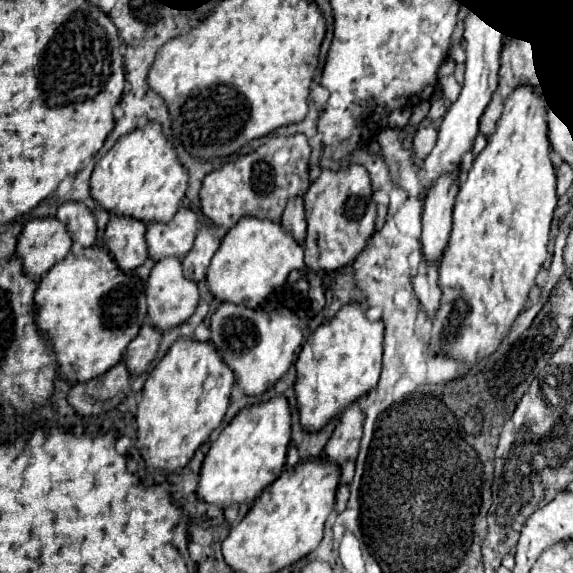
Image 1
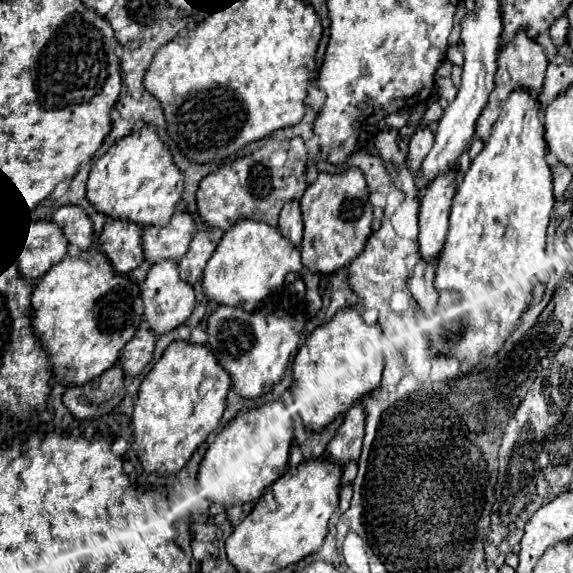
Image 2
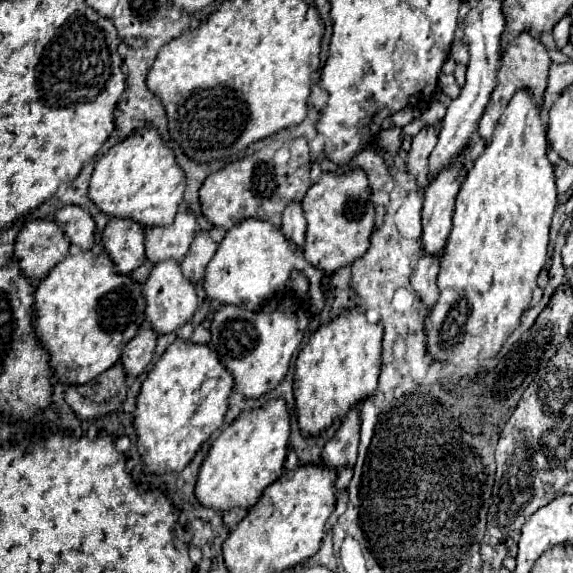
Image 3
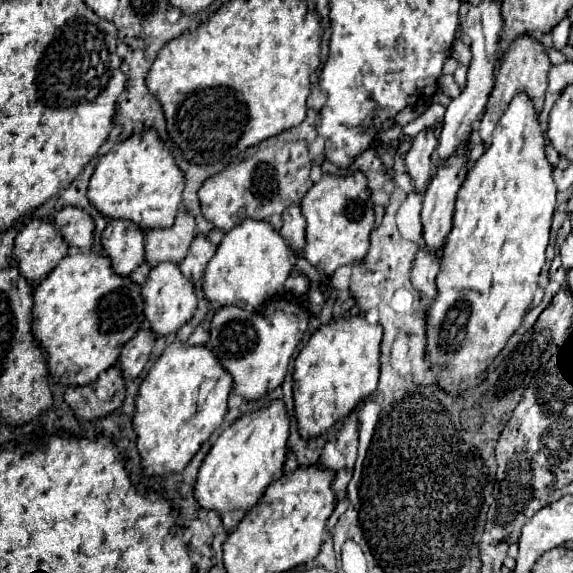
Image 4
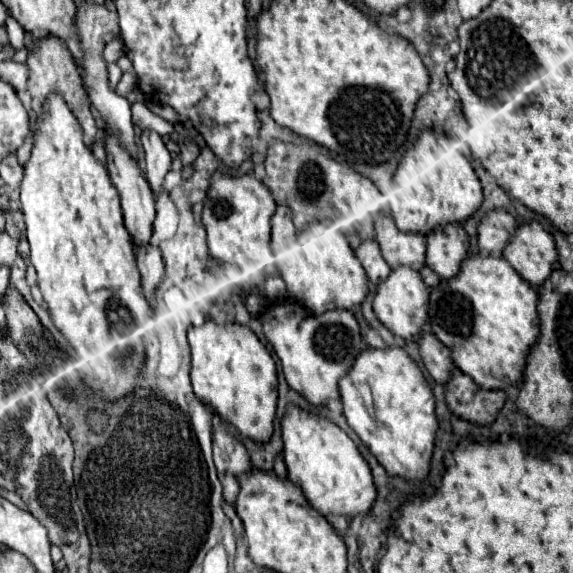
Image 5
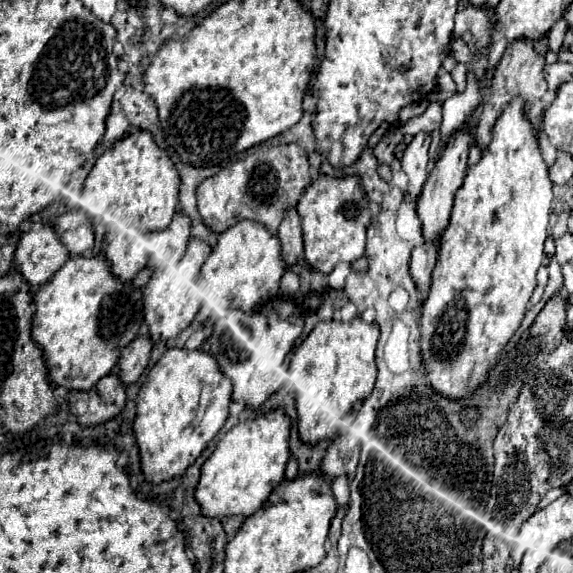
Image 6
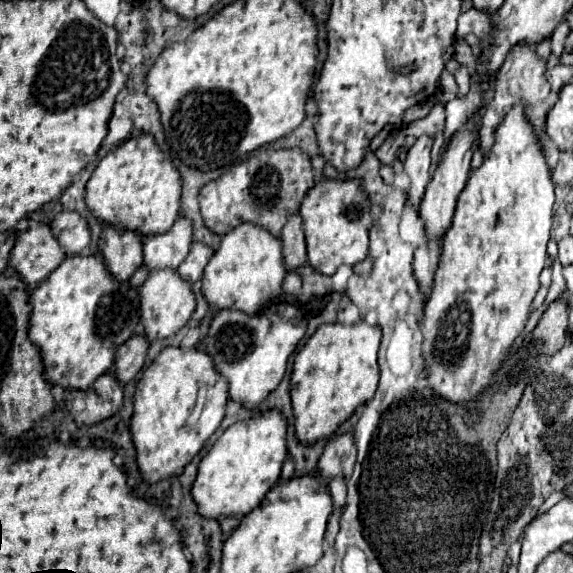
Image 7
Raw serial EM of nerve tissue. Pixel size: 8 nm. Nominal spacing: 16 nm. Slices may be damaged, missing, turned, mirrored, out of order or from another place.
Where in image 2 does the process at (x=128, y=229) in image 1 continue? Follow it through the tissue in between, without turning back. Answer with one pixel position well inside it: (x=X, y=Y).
(x=122, y=242)

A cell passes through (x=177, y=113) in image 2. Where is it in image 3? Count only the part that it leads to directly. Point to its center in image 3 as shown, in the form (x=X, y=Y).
(x=246, y=72)

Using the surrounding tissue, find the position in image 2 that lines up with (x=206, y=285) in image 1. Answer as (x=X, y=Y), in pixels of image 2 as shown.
(x=203, y=287)

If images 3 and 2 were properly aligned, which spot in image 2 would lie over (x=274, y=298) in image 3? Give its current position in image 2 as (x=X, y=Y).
(x=271, y=300)

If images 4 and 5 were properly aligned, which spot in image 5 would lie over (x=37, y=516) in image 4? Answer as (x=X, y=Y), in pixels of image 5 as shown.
(x=532, y=518)

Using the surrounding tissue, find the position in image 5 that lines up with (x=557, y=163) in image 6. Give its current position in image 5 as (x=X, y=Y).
(x=15, y=163)

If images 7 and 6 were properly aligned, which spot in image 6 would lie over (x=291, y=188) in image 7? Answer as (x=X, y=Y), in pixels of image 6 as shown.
(x=288, y=186)

